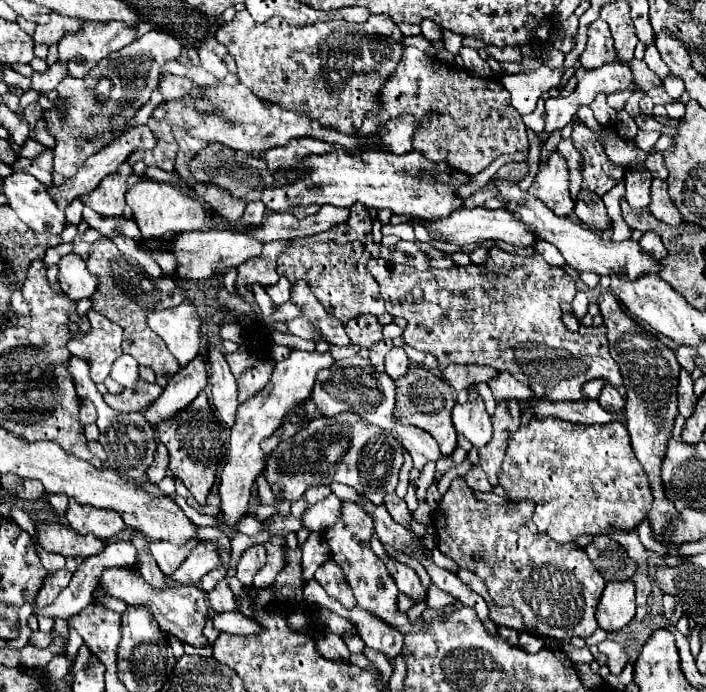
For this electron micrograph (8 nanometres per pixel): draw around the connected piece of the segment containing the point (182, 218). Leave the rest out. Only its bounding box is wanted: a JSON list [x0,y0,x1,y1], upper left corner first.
[125,182,205,240]

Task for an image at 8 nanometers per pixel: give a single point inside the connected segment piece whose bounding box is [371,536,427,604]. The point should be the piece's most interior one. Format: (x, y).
(408, 581)

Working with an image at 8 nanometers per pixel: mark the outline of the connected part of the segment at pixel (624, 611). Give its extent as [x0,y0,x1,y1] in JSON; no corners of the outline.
[597,580,635,632]

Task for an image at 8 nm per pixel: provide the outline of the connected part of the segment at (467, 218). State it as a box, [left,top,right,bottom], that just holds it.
[421,208,535,246]

